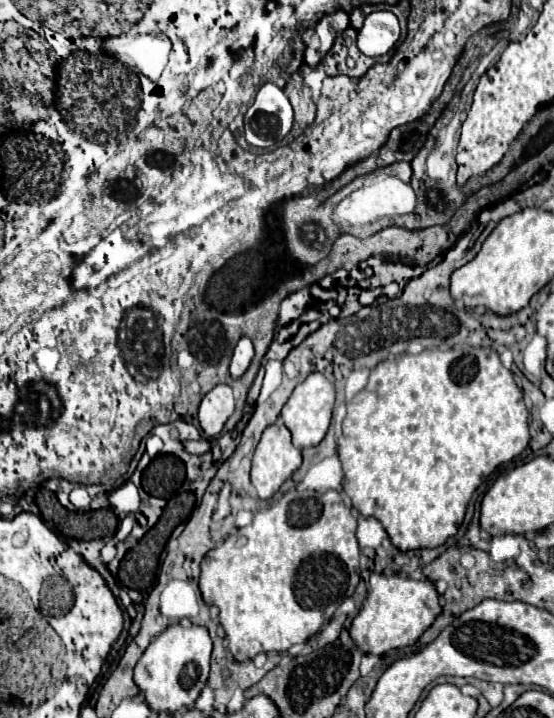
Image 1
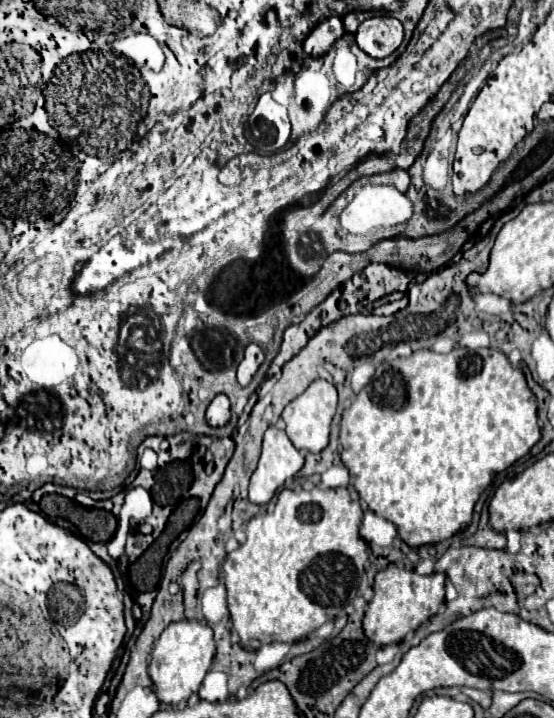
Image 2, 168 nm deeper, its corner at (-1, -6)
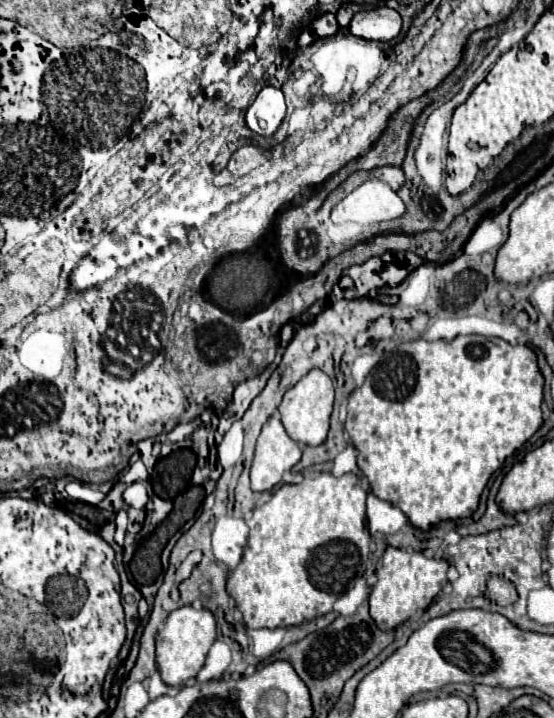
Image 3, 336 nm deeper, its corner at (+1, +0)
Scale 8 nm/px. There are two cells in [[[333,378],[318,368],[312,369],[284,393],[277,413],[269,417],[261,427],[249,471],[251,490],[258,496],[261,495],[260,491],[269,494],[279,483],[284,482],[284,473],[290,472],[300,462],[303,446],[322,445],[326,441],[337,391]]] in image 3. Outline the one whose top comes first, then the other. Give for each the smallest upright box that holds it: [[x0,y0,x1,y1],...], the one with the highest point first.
[[277,368,337,447],[249,413,303,496]]

